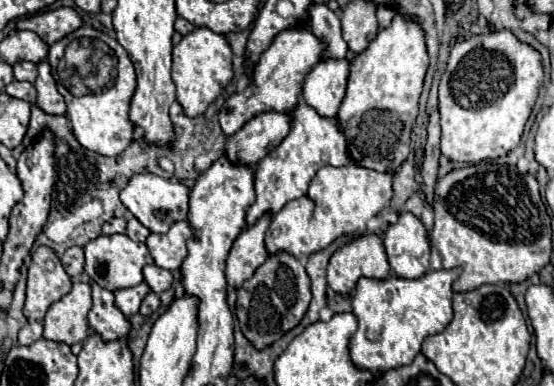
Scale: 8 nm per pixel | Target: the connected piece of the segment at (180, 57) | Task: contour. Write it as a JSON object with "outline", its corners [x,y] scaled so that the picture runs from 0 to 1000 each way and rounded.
{"outline":[[[352,70],[312,122],[312,210],[319,225],[319,262],[330,272],[338,303],[356,303],[370,293],[377,267],[384,267],[421,199],[417,179],[417,122],[406,91],[381,80],[377,70]]]}

